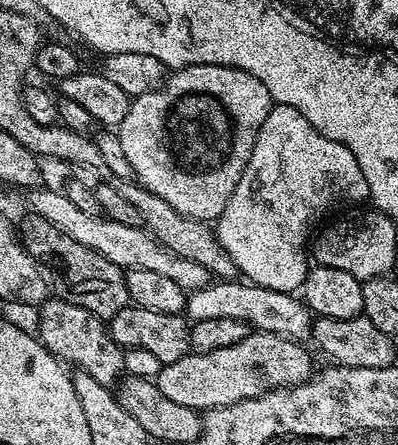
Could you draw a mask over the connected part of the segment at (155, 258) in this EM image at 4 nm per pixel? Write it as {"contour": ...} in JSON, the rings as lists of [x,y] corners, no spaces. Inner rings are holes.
{"contour":[[[40,186],[26,193],[30,211],[41,214],[41,218],[49,218],[57,230],[69,234],[69,238],[77,238],[81,246],[89,246],[89,250],[97,250],[101,258],[109,258],[117,267],[132,272],[140,268],[141,270],[154,270],[156,274],[162,274],[172,282],[177,282],[183,291],[190,294],[199,291],[212,283],[213,275],[210,270],[200,263],[190,261],[188,258],[178,257],[171,253],[166,246],[161,245],[151,235],[147,228],[134,228],[124,226],[121,222],[113,222],[104,218],[102,215],[84,214],[69,202],[69,198],[62,191],[54,192],[48,186]]]}

